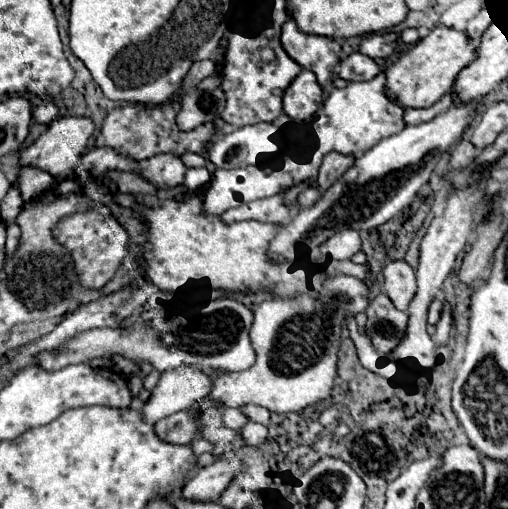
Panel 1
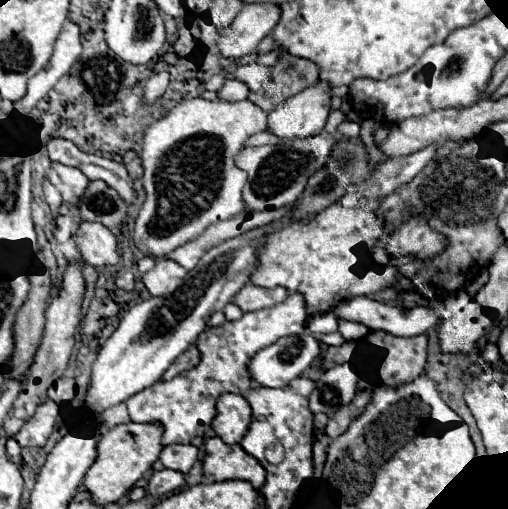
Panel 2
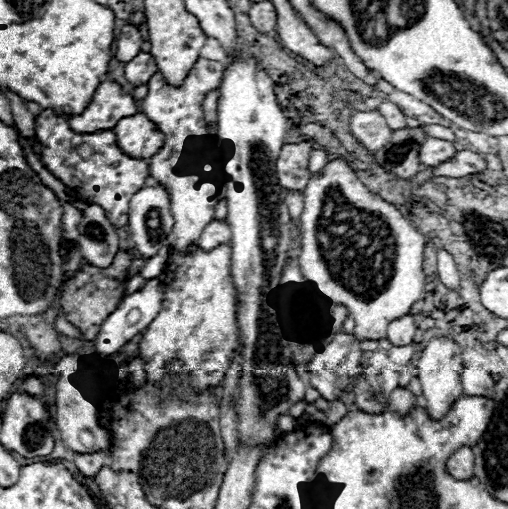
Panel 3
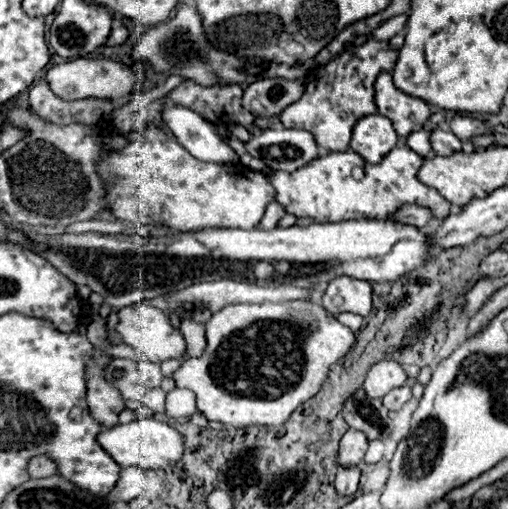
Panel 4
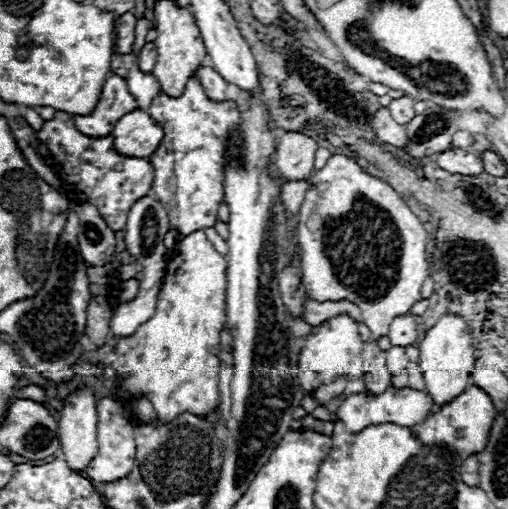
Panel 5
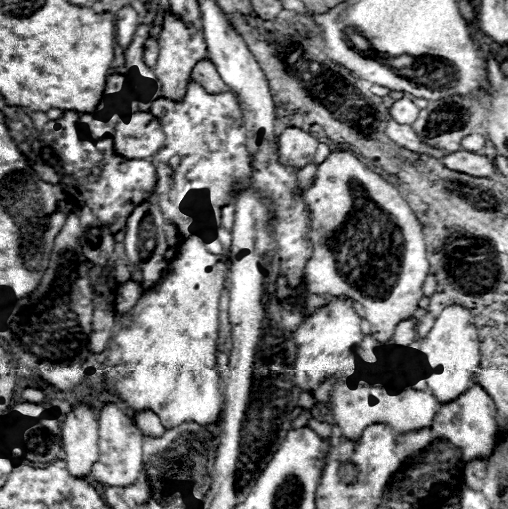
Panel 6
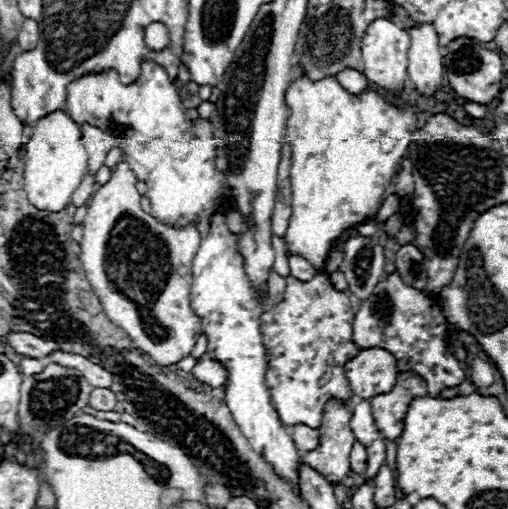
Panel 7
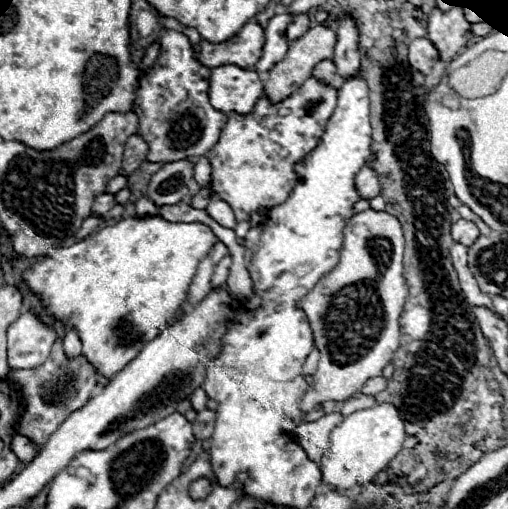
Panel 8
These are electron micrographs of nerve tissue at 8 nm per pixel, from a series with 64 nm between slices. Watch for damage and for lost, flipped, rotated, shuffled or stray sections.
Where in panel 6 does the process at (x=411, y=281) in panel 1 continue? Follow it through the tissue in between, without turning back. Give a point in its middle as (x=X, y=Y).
(x=404, y=136)

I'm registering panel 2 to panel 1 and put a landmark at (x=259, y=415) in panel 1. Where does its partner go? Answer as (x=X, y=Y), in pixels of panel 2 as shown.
(x=222, y=97)

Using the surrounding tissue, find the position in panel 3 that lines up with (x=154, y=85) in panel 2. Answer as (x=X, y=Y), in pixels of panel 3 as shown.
(x=449, y=277)

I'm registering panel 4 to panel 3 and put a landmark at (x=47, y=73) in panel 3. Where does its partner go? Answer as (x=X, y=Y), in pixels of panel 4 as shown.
(x=435, y=47)

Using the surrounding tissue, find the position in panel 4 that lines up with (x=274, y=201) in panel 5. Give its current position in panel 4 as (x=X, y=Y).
(x=308, y=274)

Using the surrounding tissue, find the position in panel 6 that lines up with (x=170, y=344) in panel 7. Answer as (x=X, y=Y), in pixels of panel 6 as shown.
(x=339, y=166)

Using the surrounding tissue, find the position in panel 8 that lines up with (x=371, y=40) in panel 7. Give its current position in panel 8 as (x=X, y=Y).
(x=31, y=355)

